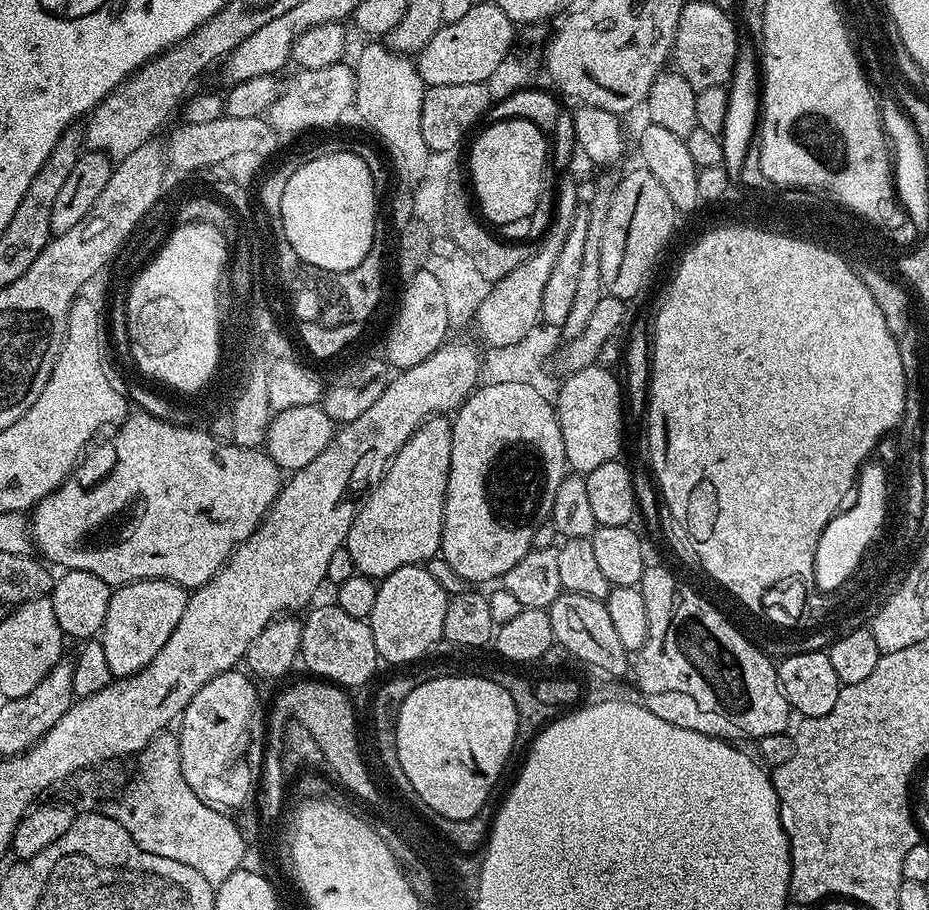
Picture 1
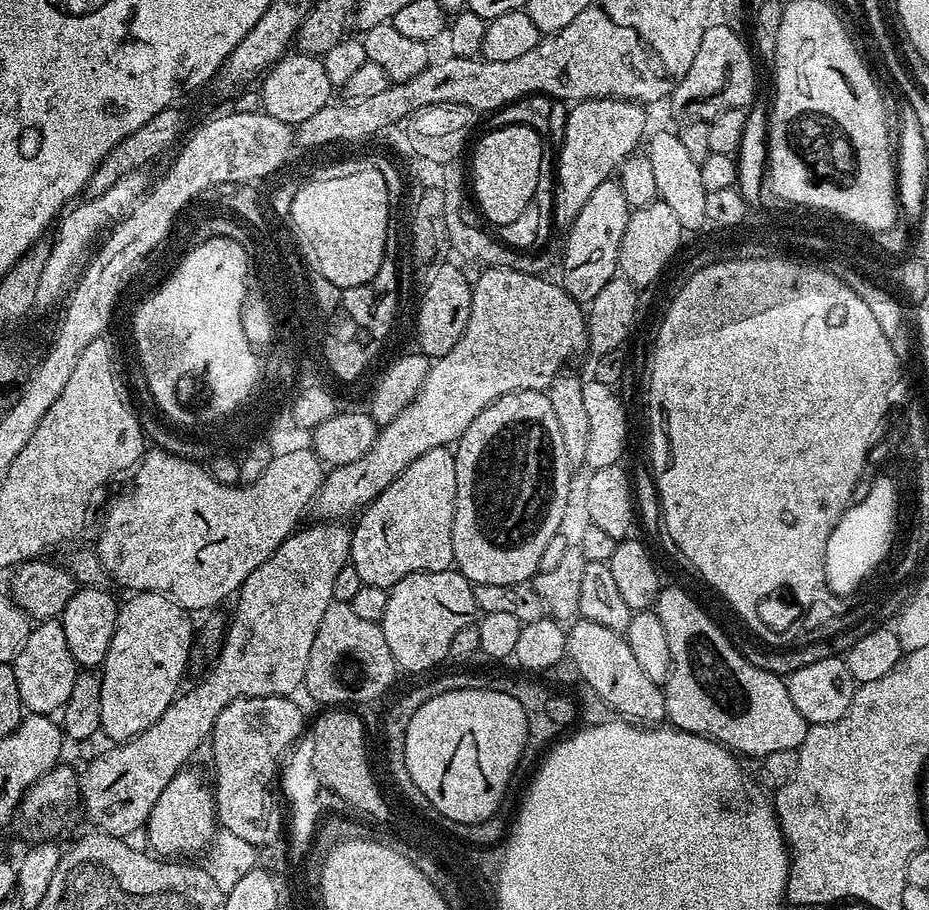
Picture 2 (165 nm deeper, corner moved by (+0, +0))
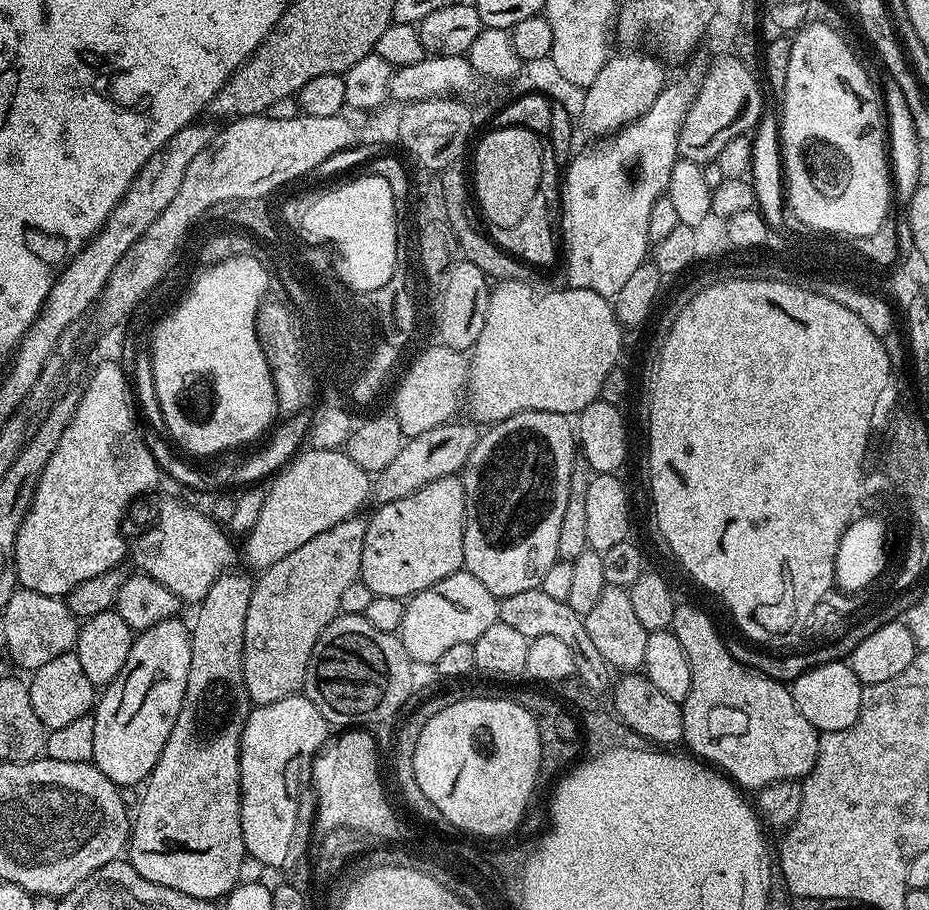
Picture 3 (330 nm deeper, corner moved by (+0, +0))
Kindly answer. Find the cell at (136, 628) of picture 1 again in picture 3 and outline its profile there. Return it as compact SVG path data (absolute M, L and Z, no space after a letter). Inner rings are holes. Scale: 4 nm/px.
M180 618L163 620L154 626L150 626L145 632L139 633L133 639L132 645L130 646L130 655L126 657L126 666L122 666L122 670L118 670L118 678L114 678L114 682L110 682L99 693L94 705L94 754L92 755L91 763L95 764L98 770L102 770L102 774L106 774L106 778L110 778L110 782L114 782L118 786L136 783L139 785L141 782L147 781L148 776L154 770L154 766L158 762L158 758L170 738L170 730L174 730L174 722L178 722L178 710L182 710L182 698L186 694L186 674L190 674L191 641L192 633L189 625L187 623L183 624Z

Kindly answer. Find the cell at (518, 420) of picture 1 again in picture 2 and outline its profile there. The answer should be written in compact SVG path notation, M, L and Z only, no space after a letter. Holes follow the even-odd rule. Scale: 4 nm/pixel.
M522 390L498 398L470 426L454 445L456 457L456 509L452 527L452 559L455 567L474 586L523 584L536 575L542 550L559 530L566 507L573 465L569 464L557 415L547 391Z

